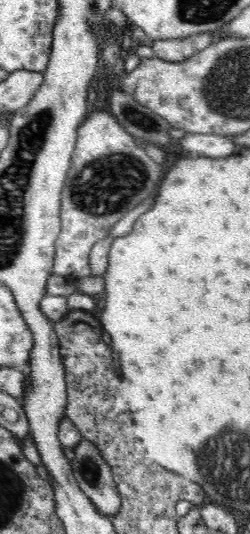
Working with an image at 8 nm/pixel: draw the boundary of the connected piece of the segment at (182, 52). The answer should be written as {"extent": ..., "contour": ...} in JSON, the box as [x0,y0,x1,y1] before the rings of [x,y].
{"extent":[152,32,214,63],"contour":[[[210,32],[195,34],[187,39],[172,39],[165,41],[156,41],[152,43],[152,49],[156,58],[163,59],[170,63],[180,63],[190,59],[192,55],[200,53],[206,47],[213,45],[214,35]]]}

